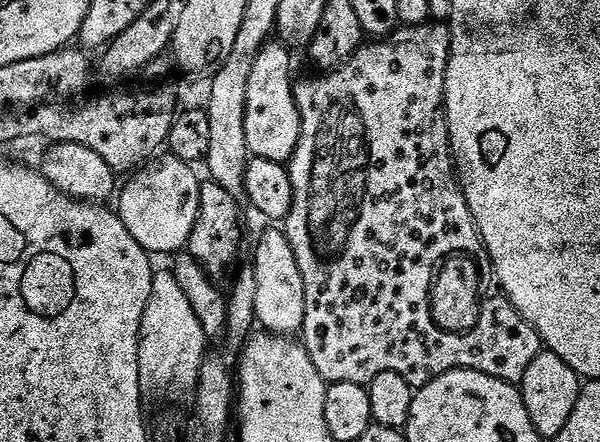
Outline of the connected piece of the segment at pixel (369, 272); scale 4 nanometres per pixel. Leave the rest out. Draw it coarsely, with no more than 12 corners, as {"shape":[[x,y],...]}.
{"shape":[[449,26],[294,83],[284,230],[327,384],[544,349],[505,295],[436,329],[486,251],[446,124]]}

